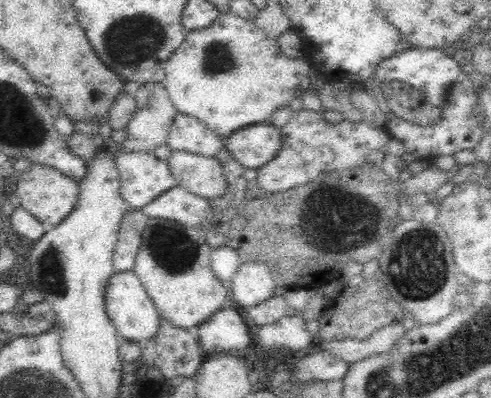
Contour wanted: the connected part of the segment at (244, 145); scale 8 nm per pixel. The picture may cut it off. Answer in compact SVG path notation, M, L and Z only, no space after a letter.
M265 122L239 128L223 139L232 159L244 168L255 170L266 165L280 151L280 129Z

